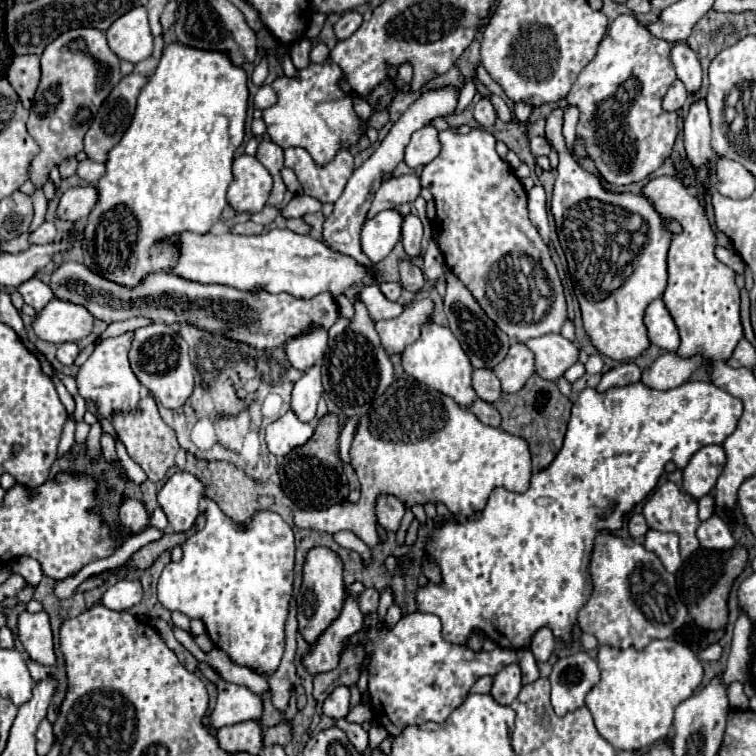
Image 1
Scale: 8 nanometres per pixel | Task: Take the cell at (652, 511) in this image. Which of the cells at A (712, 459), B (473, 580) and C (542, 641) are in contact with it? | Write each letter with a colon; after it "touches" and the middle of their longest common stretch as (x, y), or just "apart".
A: touches (690, 494)
B: touches (649, 494)
C: apart

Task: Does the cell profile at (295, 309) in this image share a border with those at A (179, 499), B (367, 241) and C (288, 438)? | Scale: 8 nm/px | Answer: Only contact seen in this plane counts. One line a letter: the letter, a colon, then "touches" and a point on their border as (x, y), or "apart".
A: apart
B: apart
C: apart

